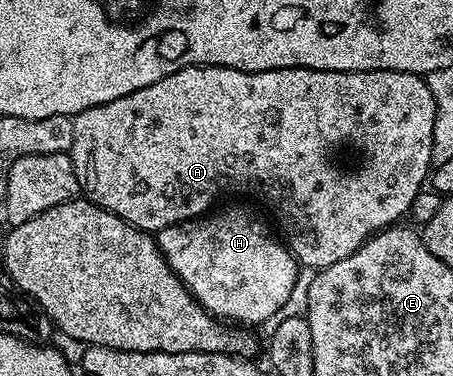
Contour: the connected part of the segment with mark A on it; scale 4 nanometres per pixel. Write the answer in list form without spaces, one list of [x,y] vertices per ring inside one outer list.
[[[184,67],[167,77],[163,77],[159,81],[155,81],[155,85],[147,85],[135,93],[129,93],[127,97],[121,97],[115,101],[107,101],[103,105],[95,105],[91,109],[83,109],[78,115],[72,116],[73,149],[71,158],[75,165],[78,188],[82,192],[90,191],[90,193],[85,192],[88,193],[87,198],[90,203],[95,203],[98,207],[102,207],[103,210],[115,213],[132,227],[138,227],[141,231],[148,231],[150,233],[174,227],[177,223],[186,223],[189,219],[195,219],[206,214],[214,206],[212,203],[220,195],[233,195],[236,191],[258,191],[259,194],[266,195],[269,198],[270,205],[277,210],[277,215],[281,218],[281,227],[285,230],[286,237],[284,236],[284,238],[287,240],[289,250],[293,252],[294,259],[302,267],[311,266],[320,269],[335,265],[335,261],[339,261],[343,257],[355,253],[362,247],[370,235],[375,235],[378,231],[390,226],[389,199],[400,197],[401,191],[397,187],[411,182],[412,179],[421,179],[424,175],[426,178],[430,174],[431,156],[433,154],[433,122],[435,121],[436,112],[435,97],[431,97],[431,89],[428,82],[422,76],[413,75],[409,71],[320,71],[319,69],[307,69],[306,67],[288,67],[287,69],[271,69],[270,71],[240,71],[239,69],[231,69],[230,67]]]

